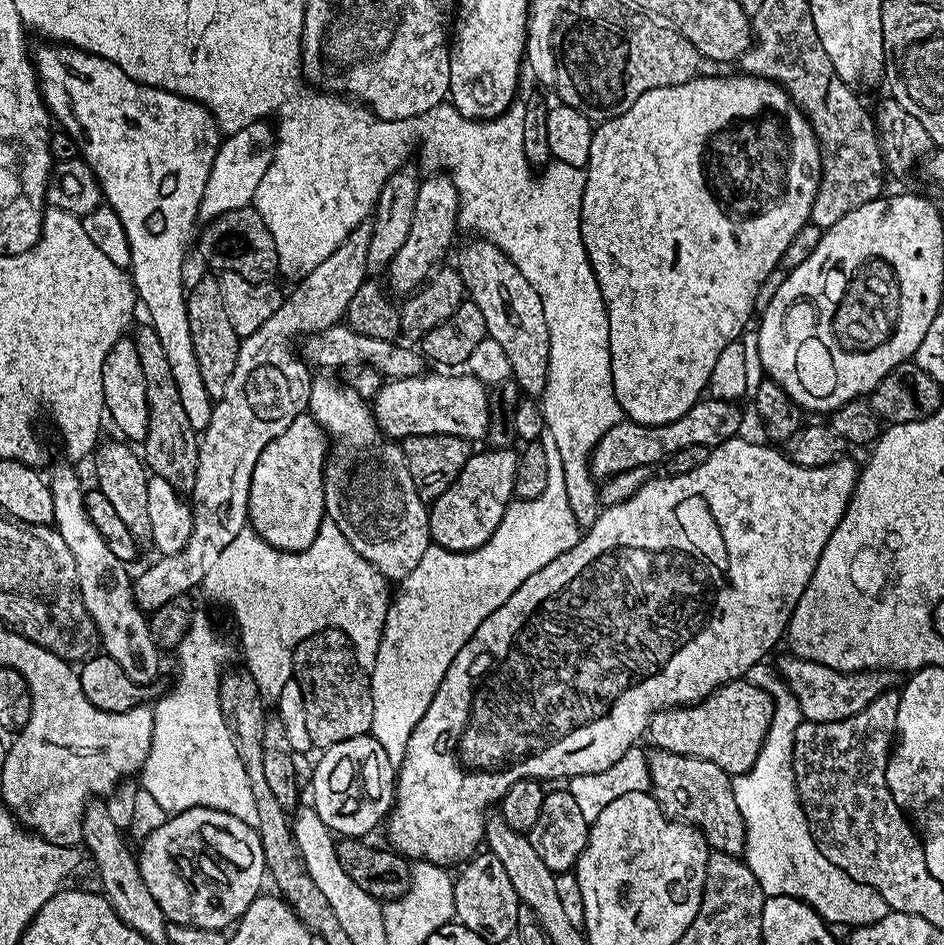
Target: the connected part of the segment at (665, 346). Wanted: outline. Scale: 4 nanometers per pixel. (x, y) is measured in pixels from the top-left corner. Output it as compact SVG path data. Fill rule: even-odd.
M735 74L736 76L704 76L697 75L696 79L688 80L678 86L662 86L654 90L646 90L626 114L616 116L613 120L603 121L593 131L592 141L590 142L590 158L586 165L586 190L582 194L582 214L580 215L580 225L582 226L582 242L586 246L586 254L590 266L596 275L598 286L602 290L604 305L608 311L608 321L610 322L610 370L613 374L614 394L620 403L623 415L634 422L644 423L646 426L662 426L674 422L675 419L682 418L692 406L694 406L705 395L706 389L711 382L711 374L714 371L718 356L726 346L734 343L738 338L743 337L744 327L748 324L748 315L756 308L756 295L760 289L760 284L766 282L766 274L770 274L775 268L781 267L784 255L788 252L788 247L796 240L796 235L807 225L812 218L812 207L814 198L818 194L820 185L820 170L822 167L822 144L818 139L818 134L813 130L808 117L792 103L787 92L780 85L772 80L764 80L761 76L749 76L747 74Z

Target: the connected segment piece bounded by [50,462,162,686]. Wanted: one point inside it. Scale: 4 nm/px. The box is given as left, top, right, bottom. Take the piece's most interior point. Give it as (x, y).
(122, 628)

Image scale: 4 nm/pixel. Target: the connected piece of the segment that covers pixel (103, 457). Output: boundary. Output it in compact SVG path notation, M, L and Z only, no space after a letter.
M116 439L101 441L94 450L92 462L96 468L97 491L106 495L121 521L130 529L130 534L135 538L139 547L149 547L153 540L151 529L150 509L147 502L150 474L143 459L131 449L129 443Z

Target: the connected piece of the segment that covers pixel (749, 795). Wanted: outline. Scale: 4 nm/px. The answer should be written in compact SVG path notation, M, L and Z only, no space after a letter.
M768 662L755 664L744 677L772 697L772 722L763 740L755 764L732 781L735 804L742 814L745 829L744 861L758 878L765 897L793 896L816 909L829 925L859 926L873 924L888 915L886 898L865 884L859 884L850 874L834 866L822 854L812 837L804 808L797 794L793 772L793 744L797 728L804 722L795 695L775 667Z

